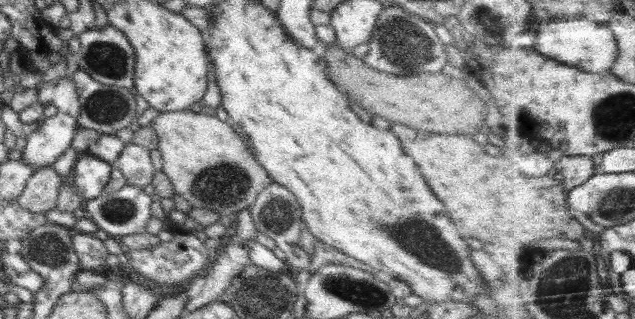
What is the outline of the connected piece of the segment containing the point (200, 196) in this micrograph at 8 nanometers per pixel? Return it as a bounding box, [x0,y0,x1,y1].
[149,109,272,214]

